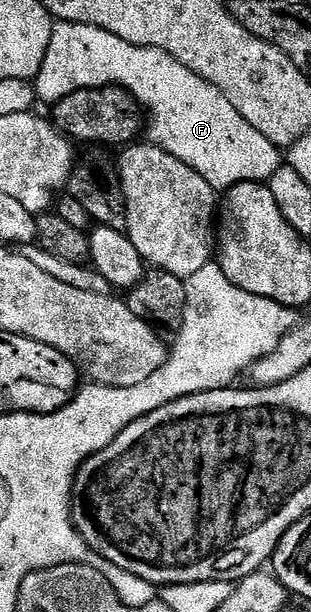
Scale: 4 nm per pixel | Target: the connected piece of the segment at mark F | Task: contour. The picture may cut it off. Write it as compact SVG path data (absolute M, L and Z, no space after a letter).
M70 21L54 24L45 58L35 78L36 100L56 103L80 89L102 89L104 85L124 89L147 113L149 111L153 124L147 127L148 140L203 175L214 191L224 191L239 183L268 182L283 166L282 150L271 143L267 135L259 135L259 131L255 131L255 127L251 127L251 123L247 123L247 119L231 107L231 103L214 85L183 67L183 63L163 50L132 45L119 39L119 35L111 35L99 27L76 25Z

